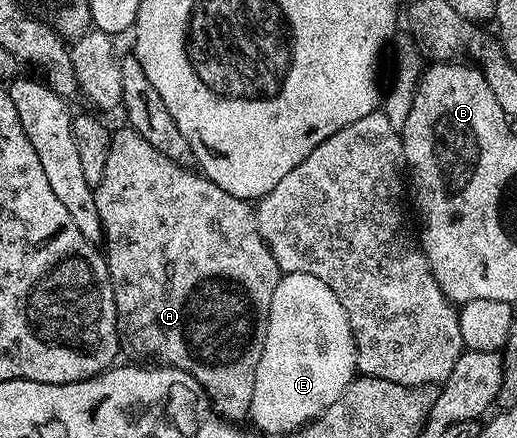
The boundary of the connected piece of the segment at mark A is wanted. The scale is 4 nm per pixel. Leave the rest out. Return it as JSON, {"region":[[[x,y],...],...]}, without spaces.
{"region":[[[122,126],[118,132],[116,129],[116,131],[110,135],[109,149],[107,150],[107,167],[103,169],[103,178],[95,185],[93,197],[95,198],[95,206],[97,207],[99,222],[101,223],[105,265],[109,267],[109,281],[113,283],[113,301],[115,302],[115,310],[117,311],[117,330],[120,339],[123,341],[124,347],[126,344],[126,346],[129,347],[137,356],[154,356],[154,358],[157,359],[154,361],[160,362],[162,365],[170,368],[178,368],[187,374],[191,374],[195,378],[195,382],[199,382],[204,386],[205,393],[213,402],[213,407],[216,408],[226,420],[230,422],[239,422],[242,417],[248,417],[249,407],[251,406],[251,394],[255,390],[255,370],[259,366],[259,354],[263,350],[263,342],[265,341],[265,335],[267,334],[267,318],[269,317],[269,311],[271,310],[271,294],[275,294],[275,286],[281,280],[283,275],[281,268],[275,262],[275,258],[267,246],[267,242],[259,234],[257,213],[254,205],[248,200],[235,198],[235,194],[227,194],[227,190],[223,190],[219,186],[215,186],[215,182],[211,182],[200,171],[194,170],[192,167],[183,164],[176,164],[171,158],[167,158],[163,154],[159,154],[159,150],[155,150],[155,146],[151,146],[151,142],[147,142],[147,138],[139,138],[139,134],[134,132],[133,129],[128,126]]]}

